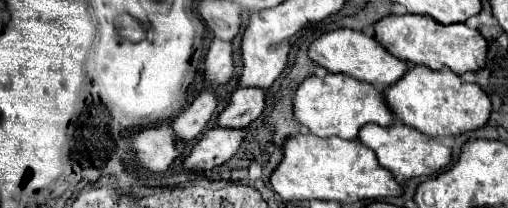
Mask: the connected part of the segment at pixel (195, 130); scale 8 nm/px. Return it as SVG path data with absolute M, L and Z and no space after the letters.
M205 91L201 95L197 95L173 121L171 127L175 131L177 137L189 141L195 139L203 127L209 123L209 119L213 117L217 107L217 95Z

